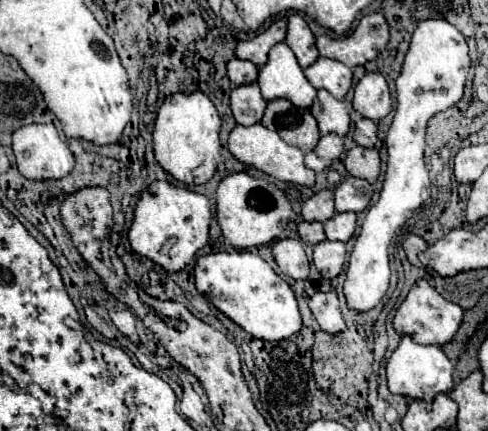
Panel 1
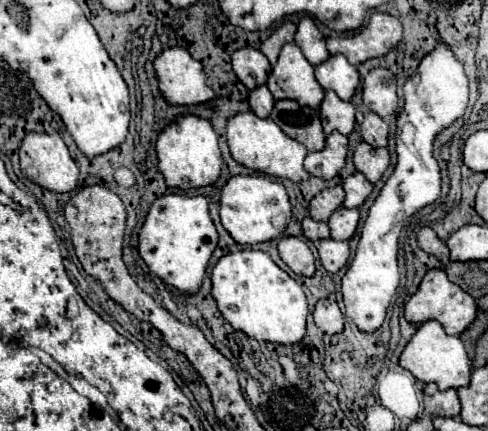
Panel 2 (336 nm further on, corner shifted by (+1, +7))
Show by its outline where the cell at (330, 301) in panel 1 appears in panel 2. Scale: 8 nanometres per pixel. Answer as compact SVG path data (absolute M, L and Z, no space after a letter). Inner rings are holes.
M322 298L314 308L314 322L324 334L338 334L344 326L344 316L332 298Z

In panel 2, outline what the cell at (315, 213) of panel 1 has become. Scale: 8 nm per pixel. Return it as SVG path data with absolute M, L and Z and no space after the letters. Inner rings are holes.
M334 186L334 188L326 188L320 194L316 194L310 200L310 216L314 220L328 220L332 216L332 212L344 202L344 190L342 186Z

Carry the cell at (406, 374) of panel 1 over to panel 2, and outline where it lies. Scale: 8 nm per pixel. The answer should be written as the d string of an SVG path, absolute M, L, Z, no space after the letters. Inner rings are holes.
M428 320L416 330L416 334L406 344L400 356L400 366L408 368L408 372L412 372L412 376L416 376L418 382L424 382L424 384L434 382L440 390L462 388L470 384L472 366L464 350L464 344L460 342L458 336L448 336L436 320Z

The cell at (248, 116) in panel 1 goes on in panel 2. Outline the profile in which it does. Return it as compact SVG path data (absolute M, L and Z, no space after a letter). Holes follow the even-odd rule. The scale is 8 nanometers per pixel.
M262 84L260 88L250 90L248 94L248 102L250 102L250 110L258 116L258 118L268 118L274 106L274 98L270 94L270 90Z

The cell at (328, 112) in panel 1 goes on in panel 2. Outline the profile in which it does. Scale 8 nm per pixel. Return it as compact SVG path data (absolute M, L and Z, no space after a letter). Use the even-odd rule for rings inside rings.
M326 90L326 96L324 96L322 106L320 106L320 120L322 120L322 127L326 136L334 130L348 136L356 124L354 106L350 102L340 100L336 96L336 92Z

